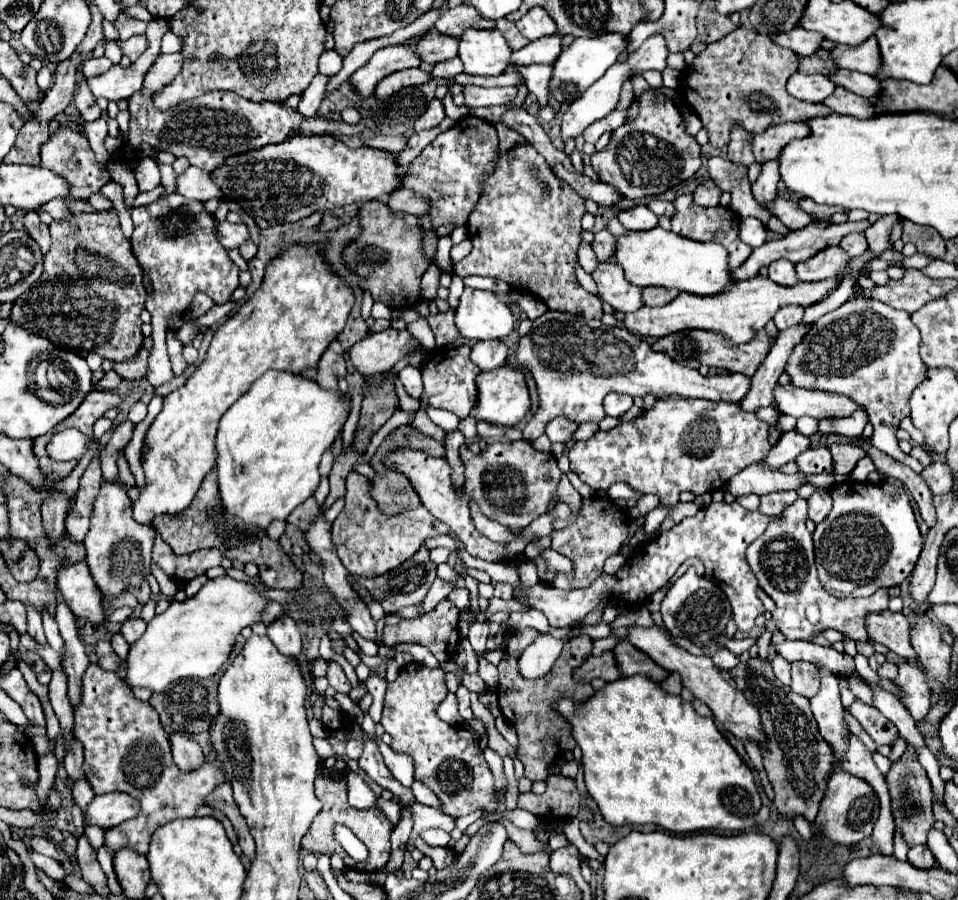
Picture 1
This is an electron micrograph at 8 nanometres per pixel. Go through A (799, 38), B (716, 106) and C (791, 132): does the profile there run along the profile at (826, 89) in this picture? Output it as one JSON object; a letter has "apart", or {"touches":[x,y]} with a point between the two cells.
{"A":"apart","B":{"touches":[796,97]},"C":"apart"}

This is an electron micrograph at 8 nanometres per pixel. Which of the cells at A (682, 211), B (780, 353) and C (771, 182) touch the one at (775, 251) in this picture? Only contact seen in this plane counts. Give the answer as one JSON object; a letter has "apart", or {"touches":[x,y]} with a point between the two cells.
{"A":{"touches":[744,261]},"B":"apart","C":"apart"}

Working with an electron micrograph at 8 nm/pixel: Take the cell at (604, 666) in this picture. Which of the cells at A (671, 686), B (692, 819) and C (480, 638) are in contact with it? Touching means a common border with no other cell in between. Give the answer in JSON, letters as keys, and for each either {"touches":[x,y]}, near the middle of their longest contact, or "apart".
{"A":"apart","B":{"touches":[615,680]},"C":"apart"}

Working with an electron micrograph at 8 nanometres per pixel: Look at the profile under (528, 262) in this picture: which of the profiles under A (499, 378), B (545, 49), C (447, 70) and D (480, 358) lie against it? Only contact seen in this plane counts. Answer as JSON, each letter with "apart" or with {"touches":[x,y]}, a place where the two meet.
{"A":"apart","B":"apart","C":"apart","D":"apart"}

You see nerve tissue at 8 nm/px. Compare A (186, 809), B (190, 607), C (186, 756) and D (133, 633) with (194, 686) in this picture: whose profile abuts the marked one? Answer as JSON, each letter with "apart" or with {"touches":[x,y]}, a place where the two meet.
{"A":{"touches":[158,716]},"B":{"touches":[183,678]},"C":{"touches":[180,733]},"D":"apart"}

